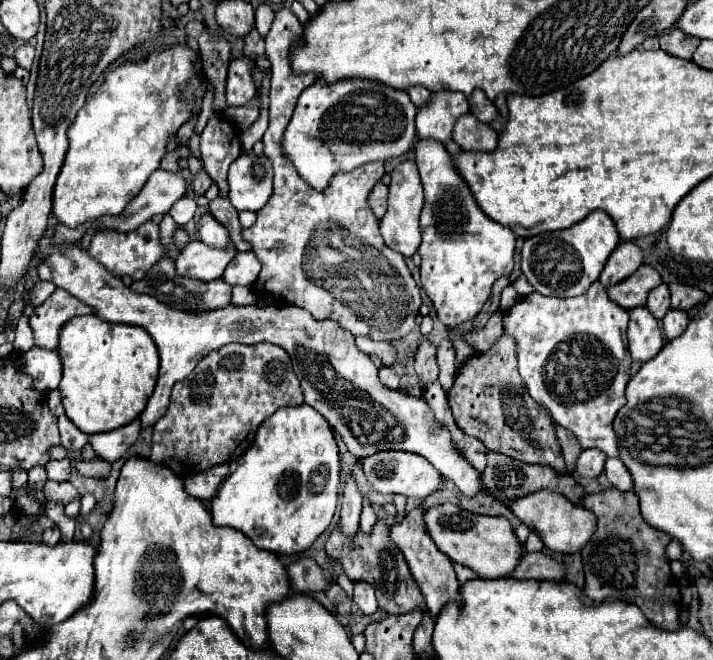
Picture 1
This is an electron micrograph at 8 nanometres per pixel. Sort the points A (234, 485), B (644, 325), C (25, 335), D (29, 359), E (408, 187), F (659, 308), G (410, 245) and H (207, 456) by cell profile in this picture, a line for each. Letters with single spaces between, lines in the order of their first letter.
A
B
C
D
E G
F
H

